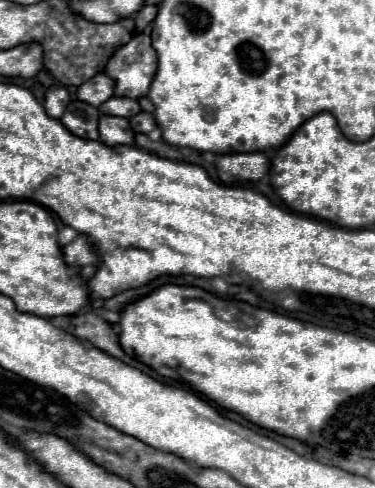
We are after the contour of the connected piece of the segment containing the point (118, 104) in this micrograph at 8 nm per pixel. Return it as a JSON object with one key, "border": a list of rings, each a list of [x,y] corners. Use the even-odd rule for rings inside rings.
{"border":[[[112,96],[108,98],[102,106],[100,106],[100,112],[106,114],[106,116],[122,116],[122,118],[132,118],[140,112],[140,106],[136,100],[132,98],[118,98],[118,96]]]}

